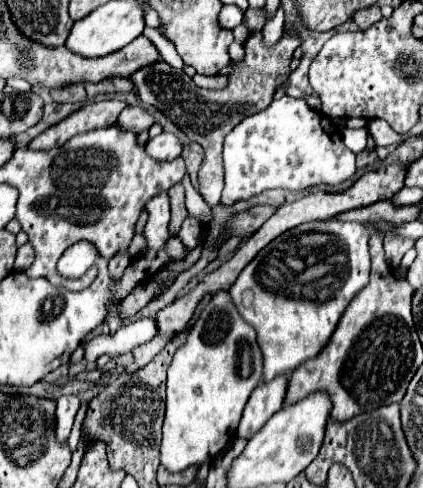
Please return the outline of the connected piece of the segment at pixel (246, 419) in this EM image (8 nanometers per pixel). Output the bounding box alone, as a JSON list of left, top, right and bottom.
[237,376,287,440]

